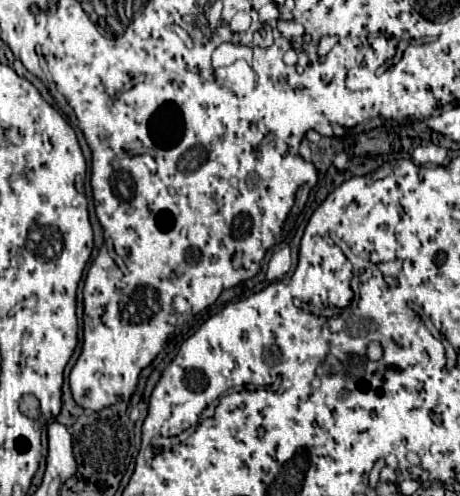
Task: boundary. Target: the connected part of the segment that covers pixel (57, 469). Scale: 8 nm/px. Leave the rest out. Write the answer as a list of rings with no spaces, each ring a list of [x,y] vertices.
[[[51,423],[47,429],[49,435],[49,453],[47,453],[47,469],[43,479],[63,479],[63,475],[73,475],[77,471],[77,463],[73,457],[71,435],[65,425]]]

